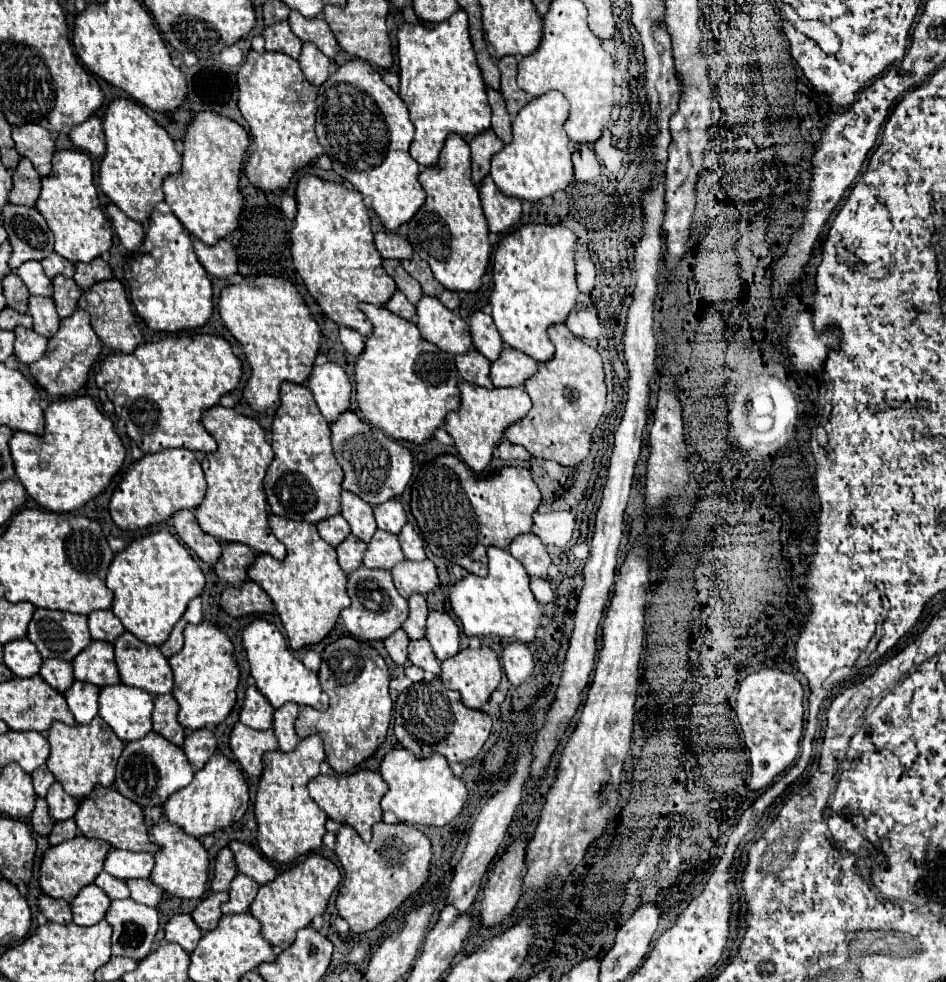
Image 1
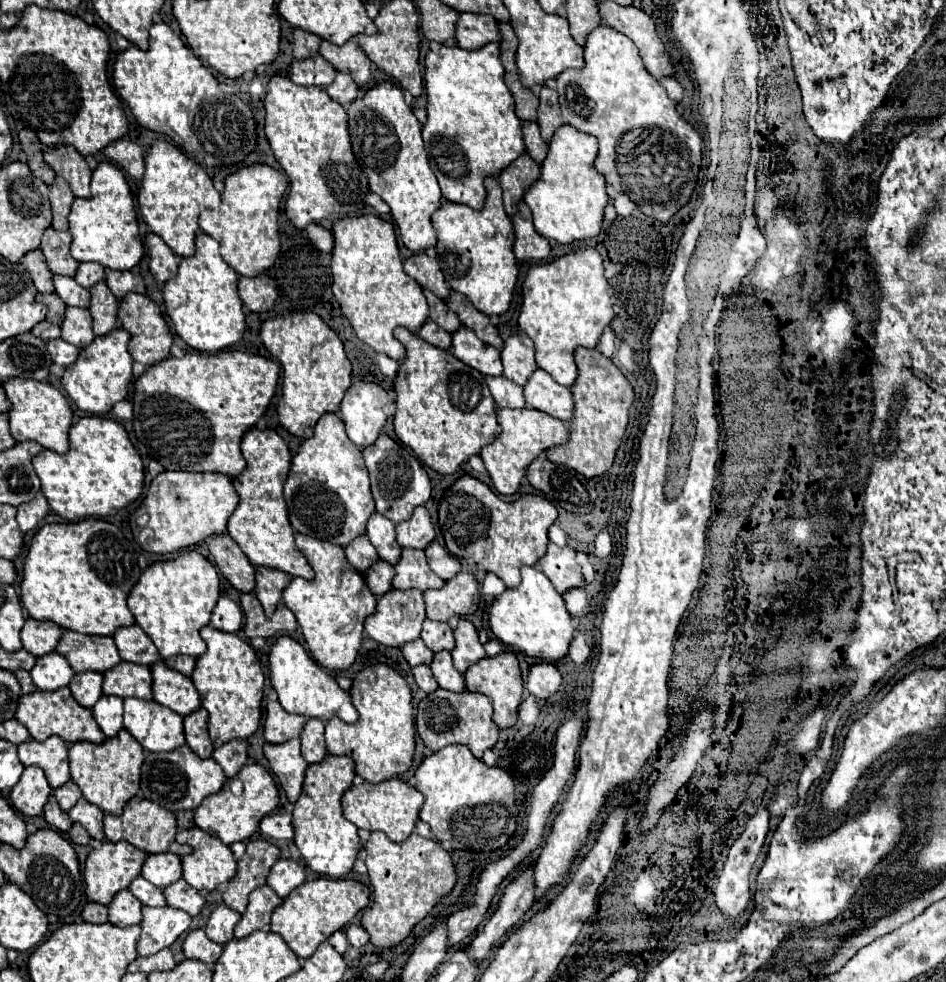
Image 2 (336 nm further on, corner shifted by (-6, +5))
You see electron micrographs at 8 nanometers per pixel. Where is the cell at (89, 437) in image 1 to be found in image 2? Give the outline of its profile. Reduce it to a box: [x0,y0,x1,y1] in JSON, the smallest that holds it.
[32,418,144,522]

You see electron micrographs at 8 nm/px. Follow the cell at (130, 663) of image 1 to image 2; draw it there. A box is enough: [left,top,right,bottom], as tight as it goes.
[150,662,202,716]

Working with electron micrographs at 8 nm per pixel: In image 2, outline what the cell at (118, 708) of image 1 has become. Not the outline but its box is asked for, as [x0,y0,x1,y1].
[124,698,186,752]

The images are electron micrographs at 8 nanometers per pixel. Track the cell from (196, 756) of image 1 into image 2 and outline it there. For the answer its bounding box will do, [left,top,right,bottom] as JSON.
[212,740,248,778]

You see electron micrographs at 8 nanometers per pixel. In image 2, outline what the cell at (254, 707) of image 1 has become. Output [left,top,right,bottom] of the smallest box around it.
[264,702,306,744]

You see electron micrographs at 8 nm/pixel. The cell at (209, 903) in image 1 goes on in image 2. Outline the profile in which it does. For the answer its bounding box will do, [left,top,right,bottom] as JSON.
[206,906,240,944]

